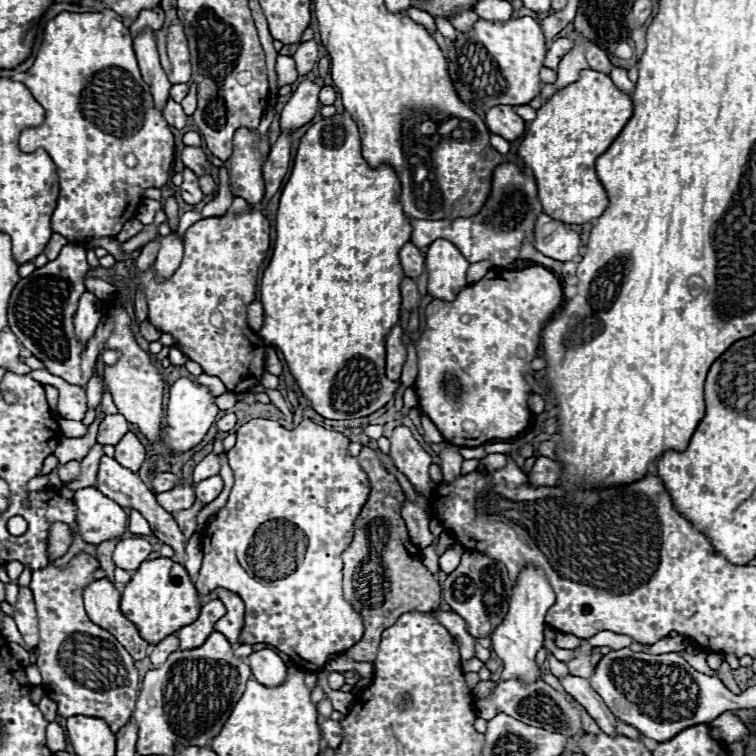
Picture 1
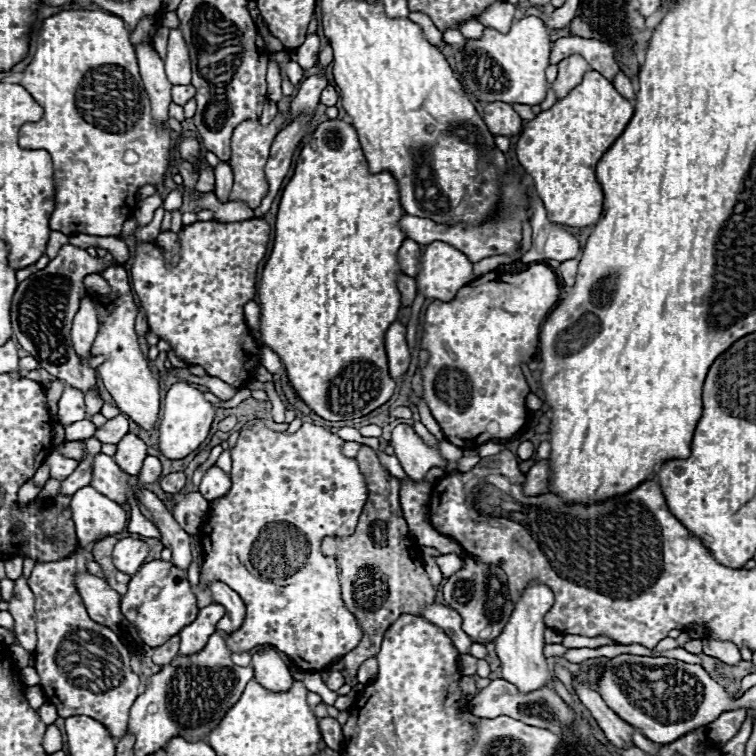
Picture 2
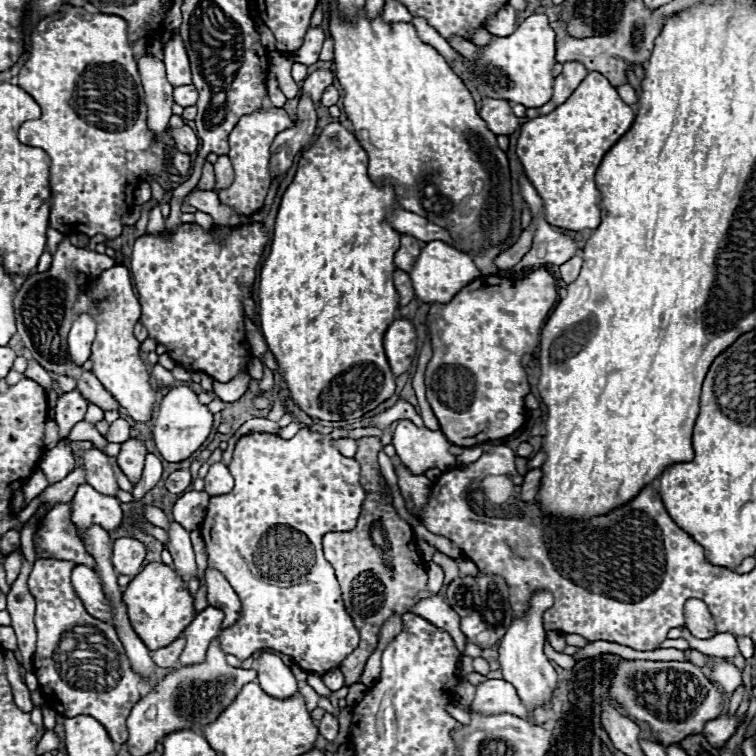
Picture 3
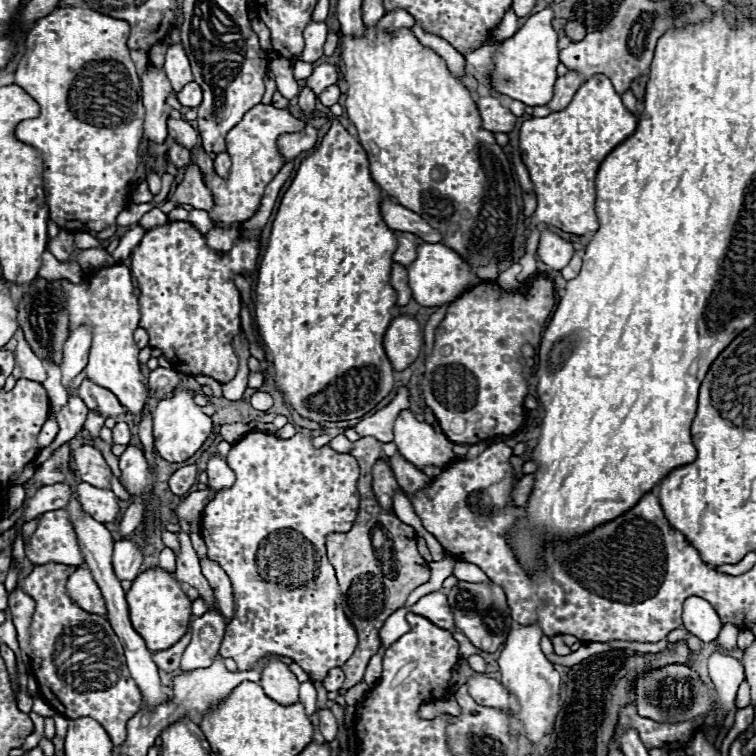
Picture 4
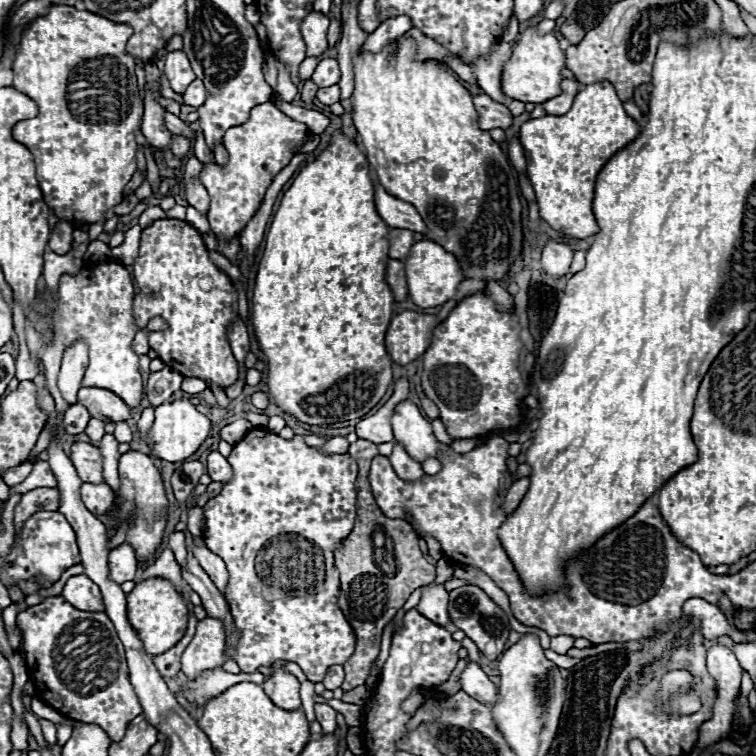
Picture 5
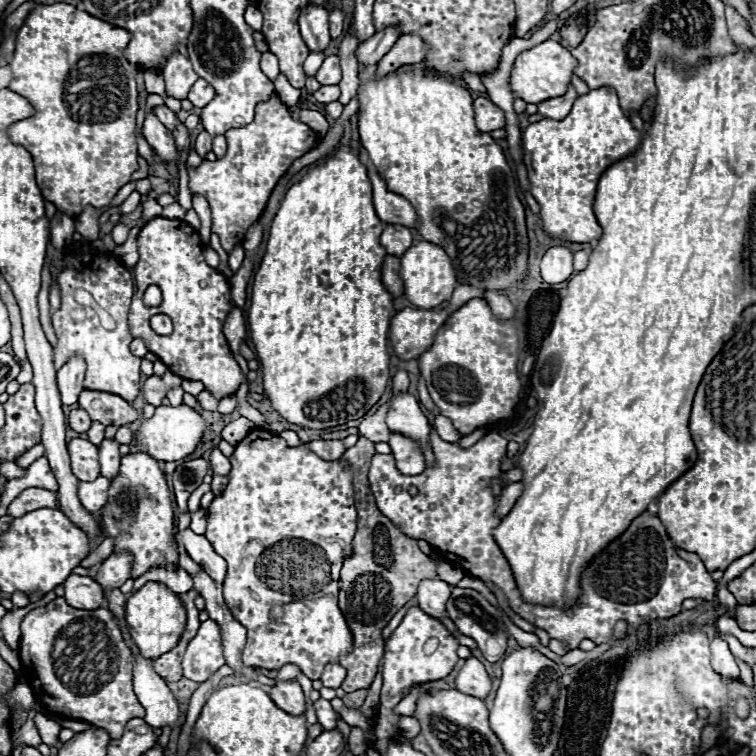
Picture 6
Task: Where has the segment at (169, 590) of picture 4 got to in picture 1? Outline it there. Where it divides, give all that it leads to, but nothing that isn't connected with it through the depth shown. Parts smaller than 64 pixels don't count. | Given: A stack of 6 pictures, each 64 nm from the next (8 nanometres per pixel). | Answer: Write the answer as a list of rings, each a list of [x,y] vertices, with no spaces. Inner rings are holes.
[[[154,558],[154,560],[144,560],[140,568],[134,572],[132,580],[122,592],[122,602],[120,602],[122,614],[138,628],[140,636],[154,644],[166,638],[166,634],[174,634],[186,622],[194,622],[198,618],[198,610],[202,608],[200,604],[200,594],[190,580],[186,568],[170,558]]]

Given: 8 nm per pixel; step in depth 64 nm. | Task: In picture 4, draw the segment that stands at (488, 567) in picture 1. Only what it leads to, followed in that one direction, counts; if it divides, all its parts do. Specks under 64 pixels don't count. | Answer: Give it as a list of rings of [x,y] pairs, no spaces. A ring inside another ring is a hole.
[[[460,580],[450,592],[448,592],[448,602],[450,608],[454,612],[454,620],[456,620],[456,628],[466,634],[470,638],[470,642],[484,650],[484,652],[496,652],[508,632],[510,632],[510,608],[506,604],[506,594],[502,590],[502,586],[498,586],[496,582],[488,582],[488,584],[474,584],[474,582],[464,582]]]

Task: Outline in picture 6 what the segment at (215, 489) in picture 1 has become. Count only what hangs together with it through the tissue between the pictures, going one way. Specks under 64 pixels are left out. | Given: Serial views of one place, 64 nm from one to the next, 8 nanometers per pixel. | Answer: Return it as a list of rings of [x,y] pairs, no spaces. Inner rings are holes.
[[[214,448],[210,454],[210,468],[212,468],[214,476],[228,476],[230,474],[230,460],[218,448]]]

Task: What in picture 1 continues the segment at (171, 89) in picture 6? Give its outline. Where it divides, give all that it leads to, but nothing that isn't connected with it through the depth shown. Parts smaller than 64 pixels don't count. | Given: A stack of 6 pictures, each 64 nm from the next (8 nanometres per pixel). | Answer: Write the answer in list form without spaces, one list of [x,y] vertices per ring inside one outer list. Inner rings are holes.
[[[174,22],[168,26],[166,46],[168,46],[168,58],[172,62],[172,72],[168,74],[168,80],[172,84],[178,84],[178,82],[188,84],[190,76],[192,76],[192,68],[190,68],[188,40],[186,40],[182,22]]]

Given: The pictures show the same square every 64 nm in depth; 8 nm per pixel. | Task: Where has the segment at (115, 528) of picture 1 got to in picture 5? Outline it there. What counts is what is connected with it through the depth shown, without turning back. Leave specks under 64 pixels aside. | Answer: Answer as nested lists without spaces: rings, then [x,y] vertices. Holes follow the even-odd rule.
[[[82,484],[82,502],[84,506],[94,514],[94,516],[104,516],[110,514],[112,504],[114,504],[114,492],[108,484]]]

